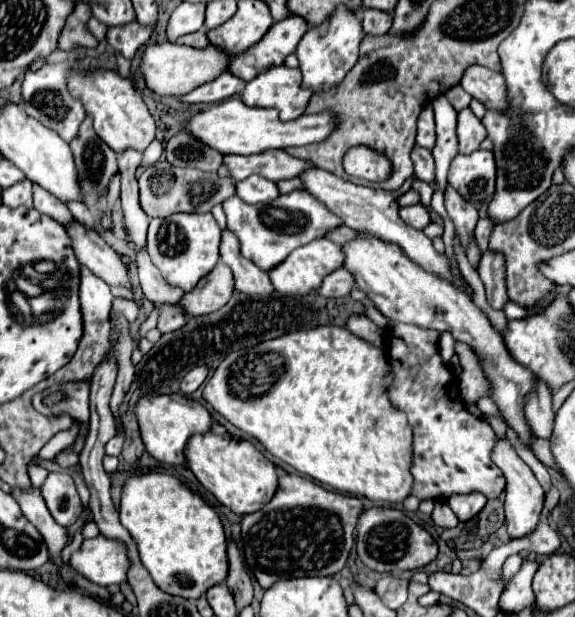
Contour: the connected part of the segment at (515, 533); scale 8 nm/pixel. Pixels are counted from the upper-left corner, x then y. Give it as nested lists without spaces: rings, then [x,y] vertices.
[[[507,439],[497,441],[497,449],[493,451],[493,461],[505,473],[505,479],[507,479],[507,489],[505,489],[505,525],[507,525],[507,533],[509,533],[511,539],[521,539],[521,537],[529,535],[531,531],[535,531],[535,527],[539,525],[543,503],[545,503],[545,491],[537,483],[533,471],[519,459],[519,455],[515,453],[515,449],[511,447],[511,443]]]

